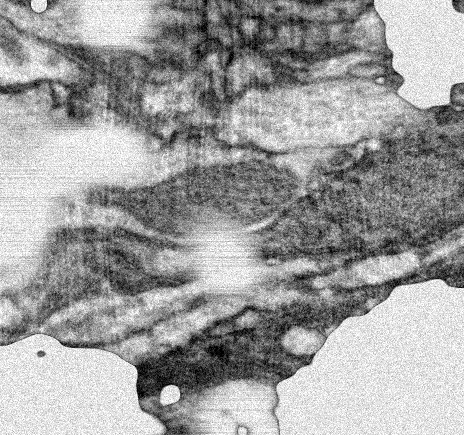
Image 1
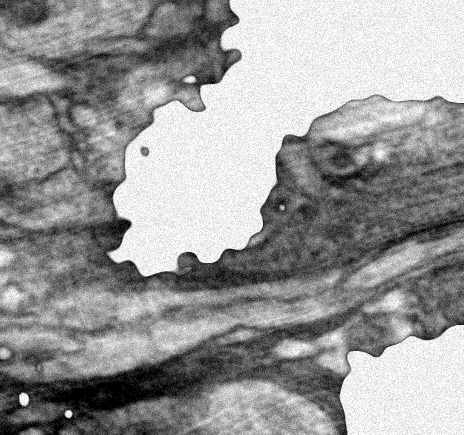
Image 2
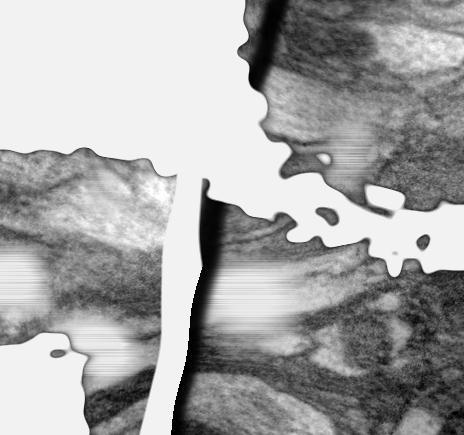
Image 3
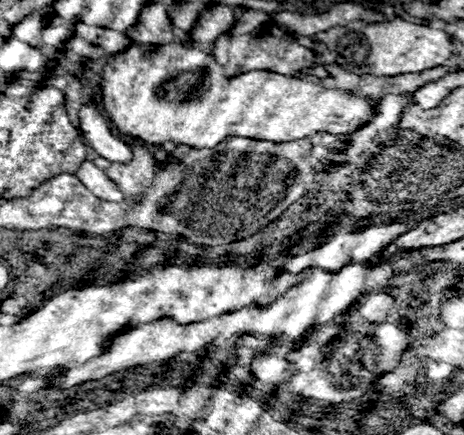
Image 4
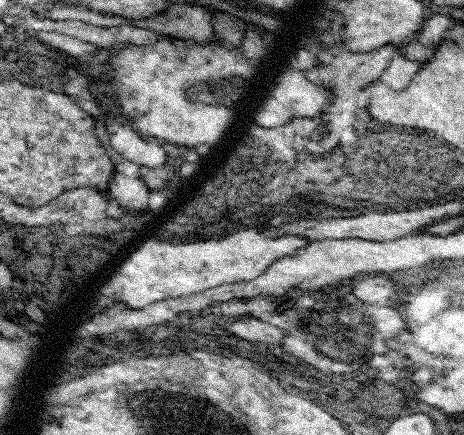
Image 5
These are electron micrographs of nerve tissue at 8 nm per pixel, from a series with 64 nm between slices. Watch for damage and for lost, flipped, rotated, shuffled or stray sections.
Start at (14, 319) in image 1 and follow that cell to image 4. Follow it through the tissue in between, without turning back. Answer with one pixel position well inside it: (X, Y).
(8, 306)

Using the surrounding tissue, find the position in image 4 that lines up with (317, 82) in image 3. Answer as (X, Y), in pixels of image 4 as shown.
(318, 85)

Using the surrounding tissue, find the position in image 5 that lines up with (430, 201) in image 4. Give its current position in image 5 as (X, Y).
(426, 198)

